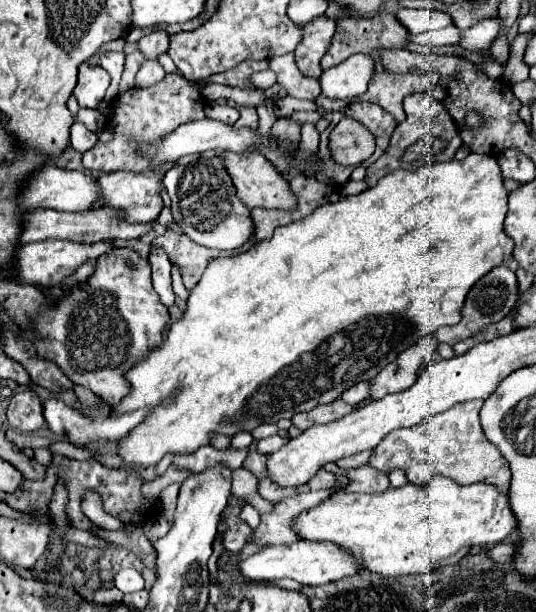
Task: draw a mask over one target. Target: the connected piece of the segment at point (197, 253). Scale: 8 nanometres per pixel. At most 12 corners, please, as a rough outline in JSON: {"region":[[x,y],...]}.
{"region":[[165,231],[151,243],[179,267],[183,285],[195,287],[207,263],[223,251]]}

